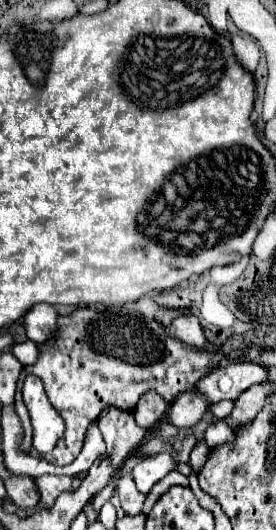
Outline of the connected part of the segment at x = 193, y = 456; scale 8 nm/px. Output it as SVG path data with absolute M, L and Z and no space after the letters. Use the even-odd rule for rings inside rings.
M205 441L198 442L190 454L190 466L194 472L198 473L205 465L210 451Z

